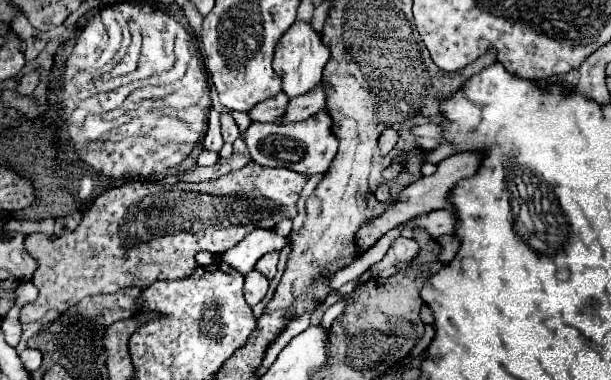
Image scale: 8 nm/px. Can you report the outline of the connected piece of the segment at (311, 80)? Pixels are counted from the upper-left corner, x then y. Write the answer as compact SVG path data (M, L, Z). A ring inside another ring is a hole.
M296 22L292 24L284 36L280 38L276 46L276 56L274 56L274 70L282 78L282 92L288 94L288 98L296 98L300 94L312 92L320 80L322 80L322 70L328 62L328 46L322 44L320 34L312 30L308 22Z

